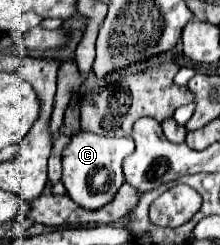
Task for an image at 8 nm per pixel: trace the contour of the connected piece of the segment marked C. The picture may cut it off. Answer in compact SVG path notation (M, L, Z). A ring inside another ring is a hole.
M73 132L71 142L63 150L63 184L79 206L87 210L97 210L105 206L109 200L113 200L119 186L125 182L121 164L123 160L135 150L135 142L131 138L115 138L115 136L101 136L93 132ZM95 176L107 176L105 184L97 184L95 188Z

